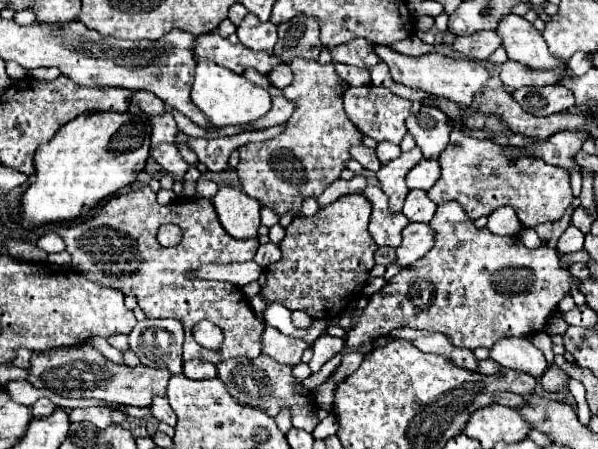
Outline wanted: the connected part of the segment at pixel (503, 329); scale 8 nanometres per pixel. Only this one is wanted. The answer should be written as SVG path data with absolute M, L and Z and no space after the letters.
M456 202L440 204L430 224L432 230L436 230L436 242L432 250L412 266L402 268L390 282L386 282L374 296L370 296L366 308L348 312L352 316L352 328L346 334L344 352L354 352L362 342L376 340L386 336L386 332L392 328L402 326L442 332L452 344L468 350L478 346L492 348L502 338L540 332L558 302L568 296L568 284L572 276L568 270L560 268L560 260L554 248L542 246L538 250L530 250L520 242L518 236L496 236L488 228L478 230Z

